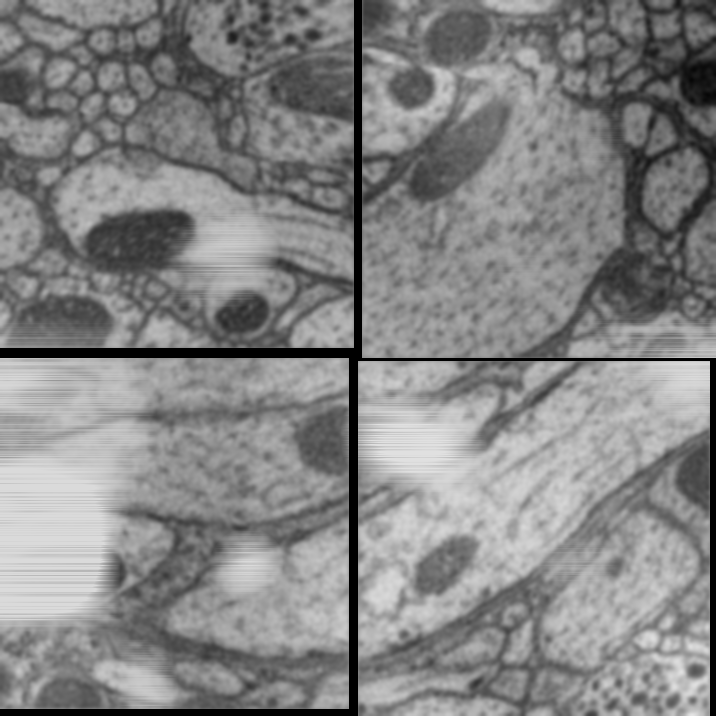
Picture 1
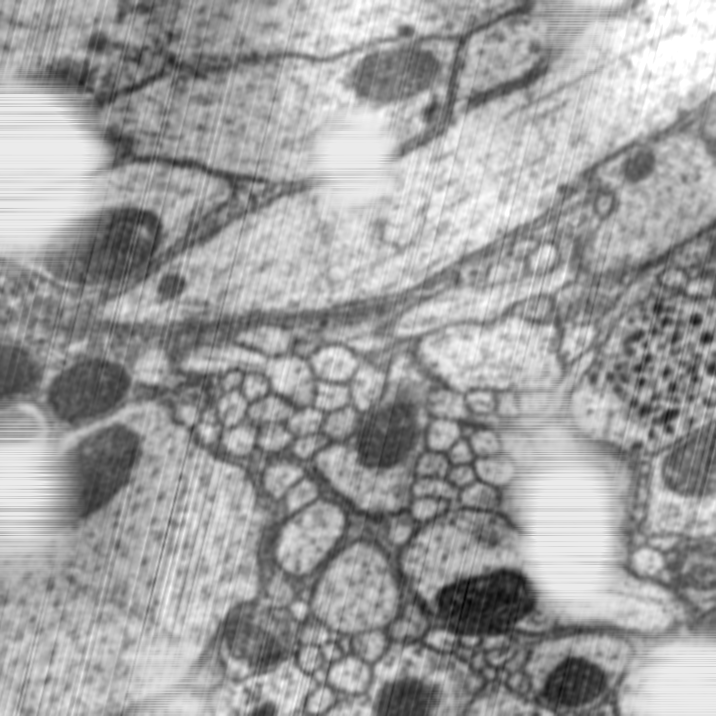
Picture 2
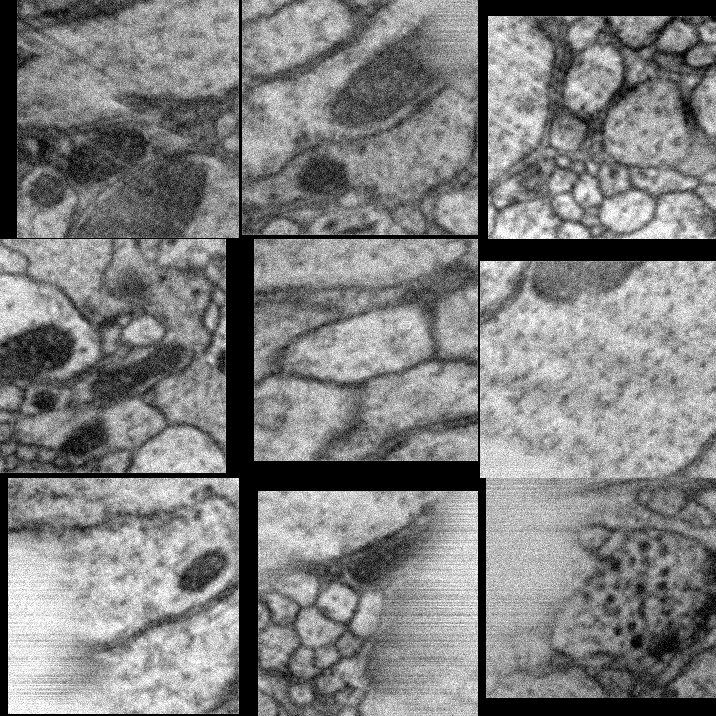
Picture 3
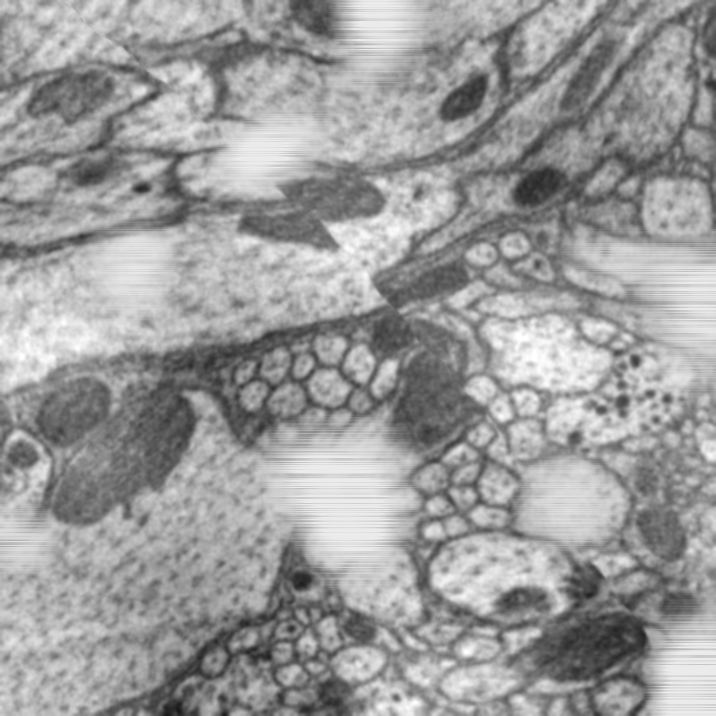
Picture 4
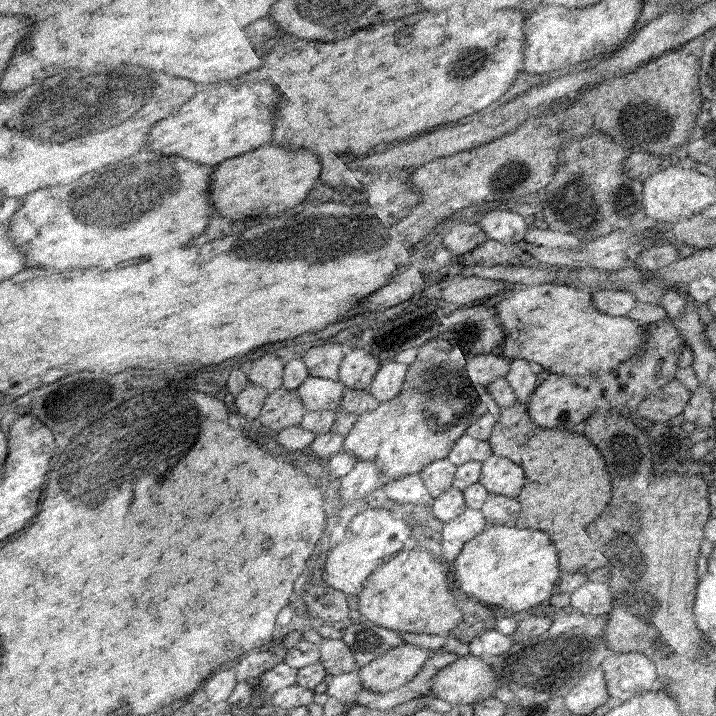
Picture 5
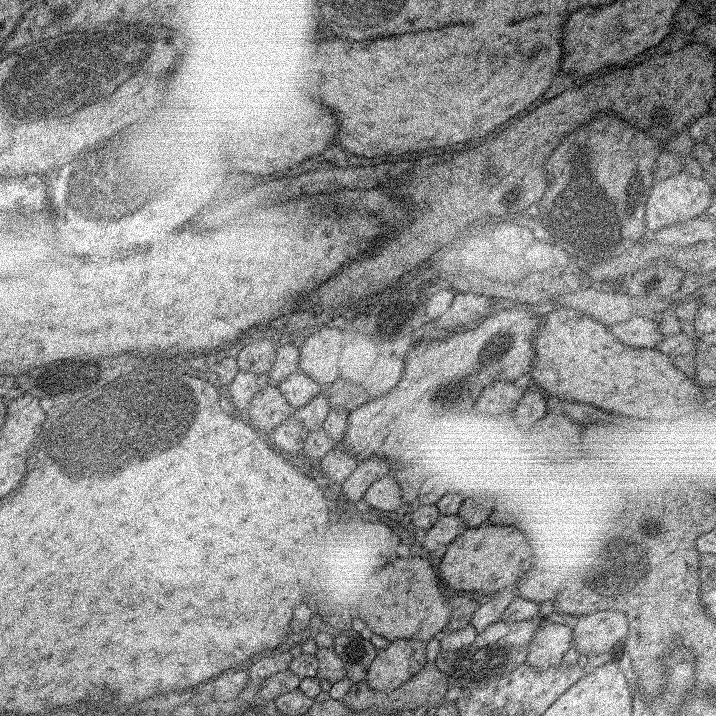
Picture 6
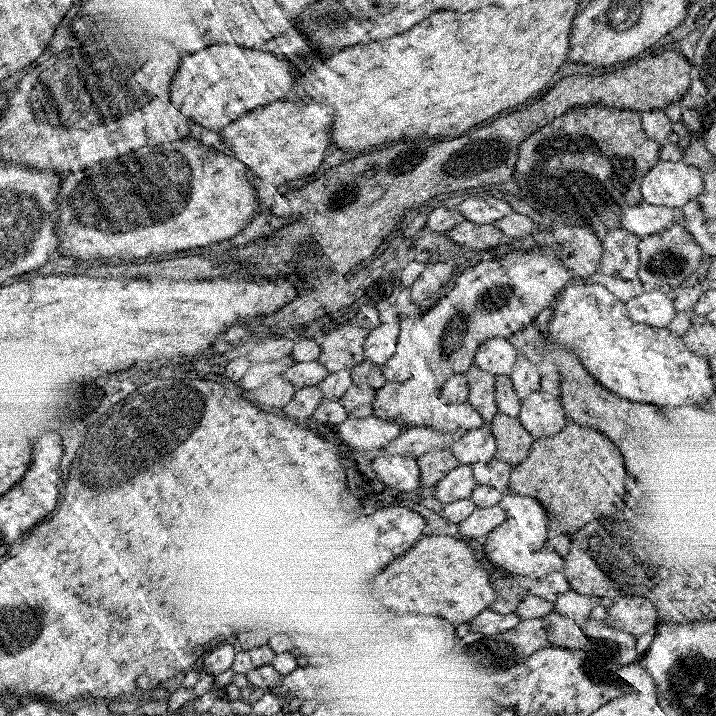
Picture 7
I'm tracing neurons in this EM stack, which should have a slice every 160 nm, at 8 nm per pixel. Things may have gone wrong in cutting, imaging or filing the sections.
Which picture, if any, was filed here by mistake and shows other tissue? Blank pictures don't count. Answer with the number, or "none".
none

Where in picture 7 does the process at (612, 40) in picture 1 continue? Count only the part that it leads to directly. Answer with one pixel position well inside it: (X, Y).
(275, 393)

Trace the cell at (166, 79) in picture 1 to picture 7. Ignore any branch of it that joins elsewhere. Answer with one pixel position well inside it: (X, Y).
(512, 443)

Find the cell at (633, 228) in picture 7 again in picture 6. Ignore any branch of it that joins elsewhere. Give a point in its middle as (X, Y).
(697, 231)

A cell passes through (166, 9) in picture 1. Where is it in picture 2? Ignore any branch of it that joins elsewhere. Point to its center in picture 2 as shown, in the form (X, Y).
(574, 340)

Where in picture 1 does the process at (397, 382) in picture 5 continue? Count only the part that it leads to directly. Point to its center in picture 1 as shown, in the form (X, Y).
(699, 30)

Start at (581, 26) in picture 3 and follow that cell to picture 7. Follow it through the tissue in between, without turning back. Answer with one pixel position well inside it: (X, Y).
(417, 441)

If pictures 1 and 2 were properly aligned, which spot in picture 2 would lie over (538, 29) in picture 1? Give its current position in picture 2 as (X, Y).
(184, 392)

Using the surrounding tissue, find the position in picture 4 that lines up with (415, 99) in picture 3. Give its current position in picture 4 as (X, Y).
(643, 63)

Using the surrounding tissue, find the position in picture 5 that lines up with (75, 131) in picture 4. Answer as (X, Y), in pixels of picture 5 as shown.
(82, 149)

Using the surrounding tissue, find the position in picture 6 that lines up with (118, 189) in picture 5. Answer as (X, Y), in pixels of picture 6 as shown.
(109, 168)

